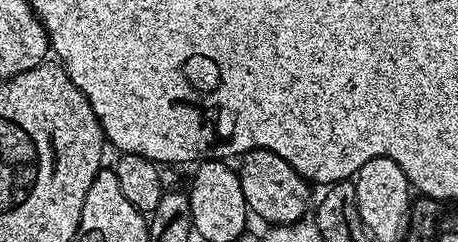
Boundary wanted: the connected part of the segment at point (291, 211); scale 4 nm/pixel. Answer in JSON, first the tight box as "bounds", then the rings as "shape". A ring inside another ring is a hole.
{"bounds":[237,148,312,226],"shape":[[[254,148],[243,153],[237,164],[239,181],[241,182],[241,194],[245,194],[250,215],[260,216],[268,220],[271,226],[295,226],[298,225],[299,216],[307,212],[307,203],[311,200],[312,185],[285,158],[277,158],[269,150]]]}

